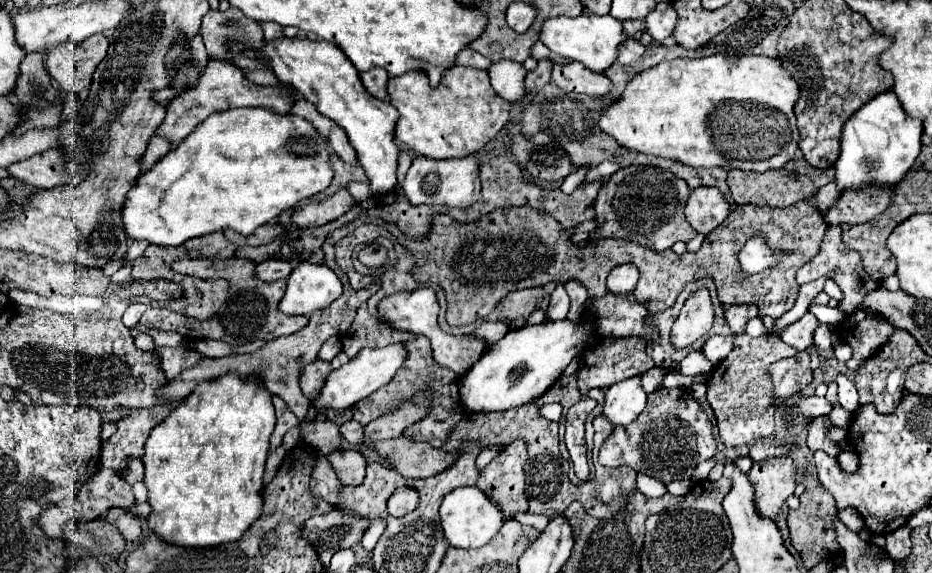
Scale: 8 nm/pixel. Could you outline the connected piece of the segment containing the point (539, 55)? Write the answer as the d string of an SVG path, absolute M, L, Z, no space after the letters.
M537 41L532 49L531 49L531 56L535 58L536 60L551 60L554 62L567 64L570 62L570 59L566 59L563 57L560 57L559 55L552 52L546 45L544 45L541 41Z

